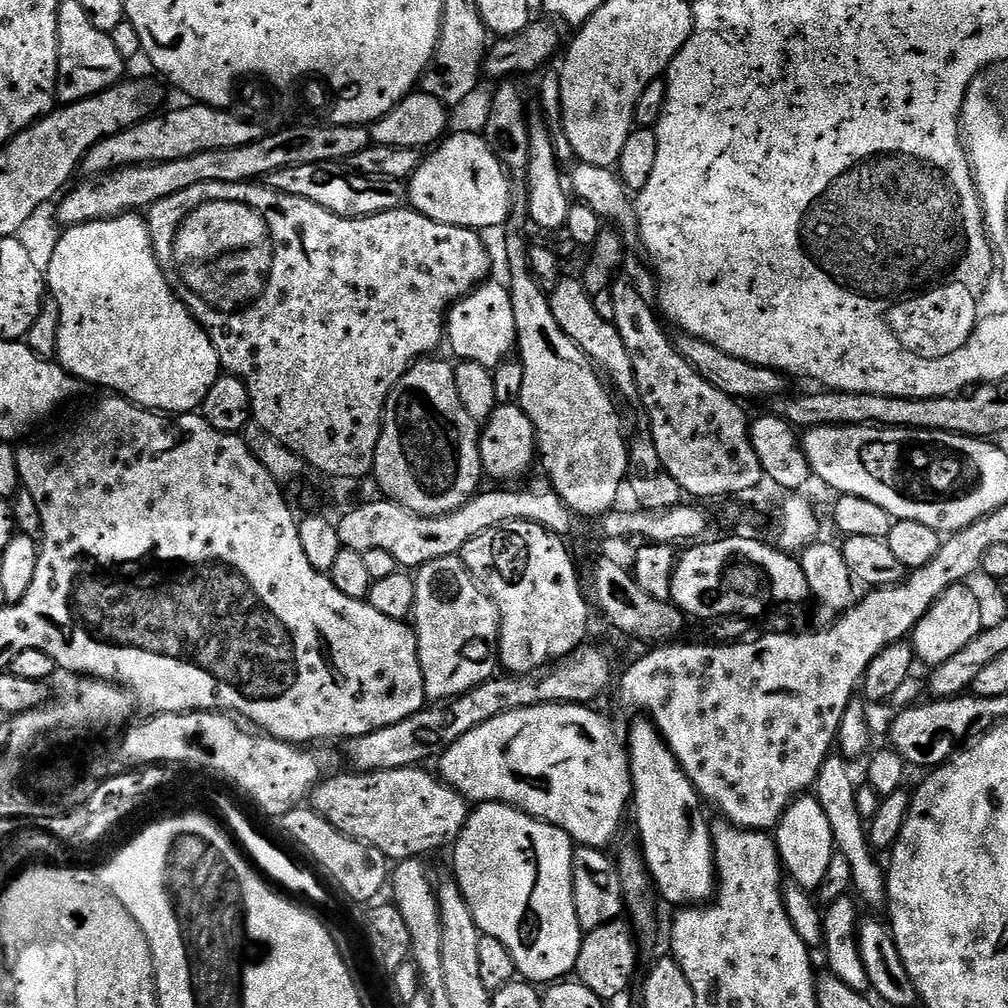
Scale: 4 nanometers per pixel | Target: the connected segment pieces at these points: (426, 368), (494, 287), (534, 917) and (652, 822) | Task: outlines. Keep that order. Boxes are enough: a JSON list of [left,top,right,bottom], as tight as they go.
[[372,359,486,516],[446,282,518,370],[451,802,582,986],[626,718,716,906]]

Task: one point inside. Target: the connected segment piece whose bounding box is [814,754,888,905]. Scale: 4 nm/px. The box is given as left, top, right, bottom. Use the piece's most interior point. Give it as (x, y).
(835, 789)

